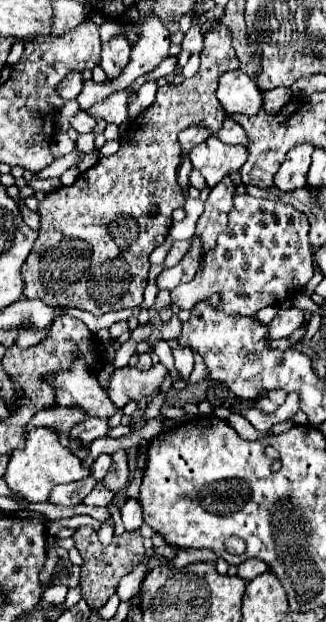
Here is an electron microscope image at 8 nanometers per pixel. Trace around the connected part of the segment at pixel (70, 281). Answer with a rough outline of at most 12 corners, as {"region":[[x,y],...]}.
{"region":[[231,33],[47,193],[27,299],[93,315],[141,305],[185,203],[177,133],[219,131]]}

